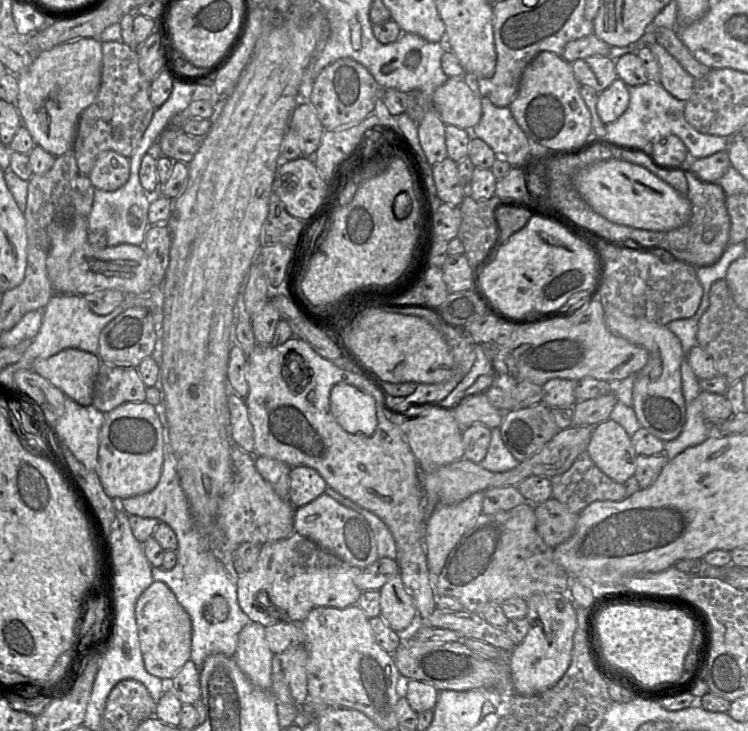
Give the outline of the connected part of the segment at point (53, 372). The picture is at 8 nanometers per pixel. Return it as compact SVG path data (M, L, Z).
M67 348L49 358L34 360L32 370L77 404L89 406L101 362L97 354Z

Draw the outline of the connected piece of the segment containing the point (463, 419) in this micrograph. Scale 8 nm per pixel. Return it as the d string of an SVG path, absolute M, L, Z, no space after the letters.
M484 393L466 396L451 411L463 428L472 424L484 424L490 429L498 428L504 417L504 412L495 408Z

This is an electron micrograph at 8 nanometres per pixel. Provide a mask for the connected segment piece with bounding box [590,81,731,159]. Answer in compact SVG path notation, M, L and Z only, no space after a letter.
M647 81L642 85L627 85L627 90L629 94L627 109L615 121L605 125L604 137L591 135L590 139L650 148L657 138L673 134L681 139L693 159L704 158L718 151L727 151L731 137L703 134L695 130L685 119L685 102L672 96L659 82Z

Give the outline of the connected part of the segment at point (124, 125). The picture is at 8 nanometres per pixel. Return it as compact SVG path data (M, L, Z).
M102 42L100 89L95 101L79 118L72 148L77 166L86 176L103 151L112 150L130 158L151 122L156 109L149 96L151 83L142 75L138 60L137 50L131 49L124 42Z

